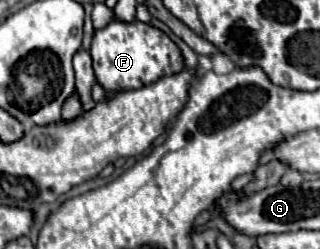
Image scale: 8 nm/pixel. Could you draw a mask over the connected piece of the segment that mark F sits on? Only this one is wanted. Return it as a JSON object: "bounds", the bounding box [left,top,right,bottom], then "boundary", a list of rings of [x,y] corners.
{"bounds":[93,19,183,91],"boundary":[[[113,19],[107,27],[97,29],[93,35],[93,71],[99,85],[109,91],[139,89],[143,85],[155,83],[165,75],[175,75],[183,69],[183,55],[179,47],[157,27],[141,21],[117,21]]]}

